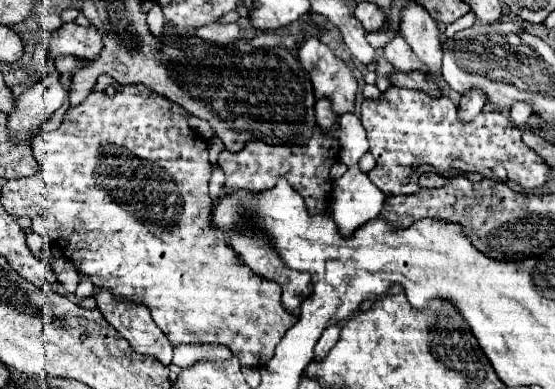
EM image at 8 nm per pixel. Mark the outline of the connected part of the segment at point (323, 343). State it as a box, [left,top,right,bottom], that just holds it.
[315,326,339,362]

